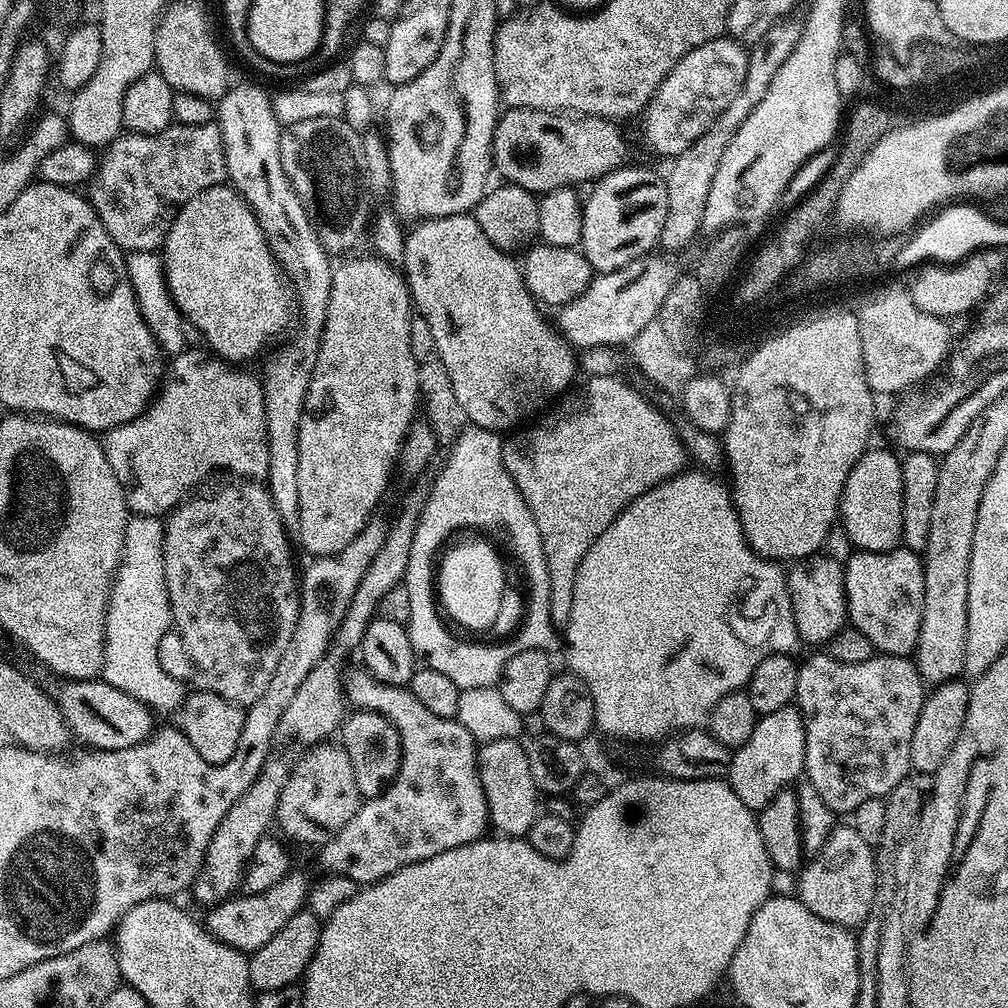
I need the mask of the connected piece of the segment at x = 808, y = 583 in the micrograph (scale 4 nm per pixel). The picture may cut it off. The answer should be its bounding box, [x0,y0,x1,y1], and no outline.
[787,554,848,645]

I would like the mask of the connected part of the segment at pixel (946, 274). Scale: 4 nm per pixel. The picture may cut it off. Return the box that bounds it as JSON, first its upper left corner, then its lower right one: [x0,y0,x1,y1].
[910,250,997,322]

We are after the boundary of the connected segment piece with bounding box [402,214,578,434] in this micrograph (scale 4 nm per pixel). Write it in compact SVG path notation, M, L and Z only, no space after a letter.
M475 215L447 216L446 218L434 218L413 223L407 229L404 237L405 258L402 265L402 275L408 281L408 292L412 296L415 311L426 318L426 326L430 326L430 335L434 337L435 355L448 373L453 384L455 407L468 415L467 423L478 428L488 428L495 433L503 433L503 428L512 430L521 422L527 421L531 412L539 413L547 400L555 401L561 394L567 393L573 387L572 379L578 376L578 356L571 344L560 335L559 331L551 323L544 321L541 305L530 294L530 290L524 281L524 274L519 263L512 261L513 257L504 252L486 234L482 234L482 226L478 226Z

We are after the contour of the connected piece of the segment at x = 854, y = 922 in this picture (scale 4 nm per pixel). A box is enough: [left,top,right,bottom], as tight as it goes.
[798,826,878,930]

